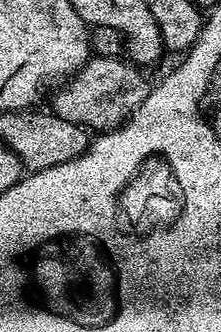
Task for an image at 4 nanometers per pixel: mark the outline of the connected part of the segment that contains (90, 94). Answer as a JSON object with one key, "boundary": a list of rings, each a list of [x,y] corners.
{"boundary":[[[94,55],[69,80],[72,81],[54,96],[51,110],[57,117],[67,122],[90,129],[106,129],[110,125],[108,123],[110,116],[115,119],[113,121],[120,121],[146,100],[151,84],[148,84],[142,74],[144,73],[138,67],[120,57],[109,58]]]}

